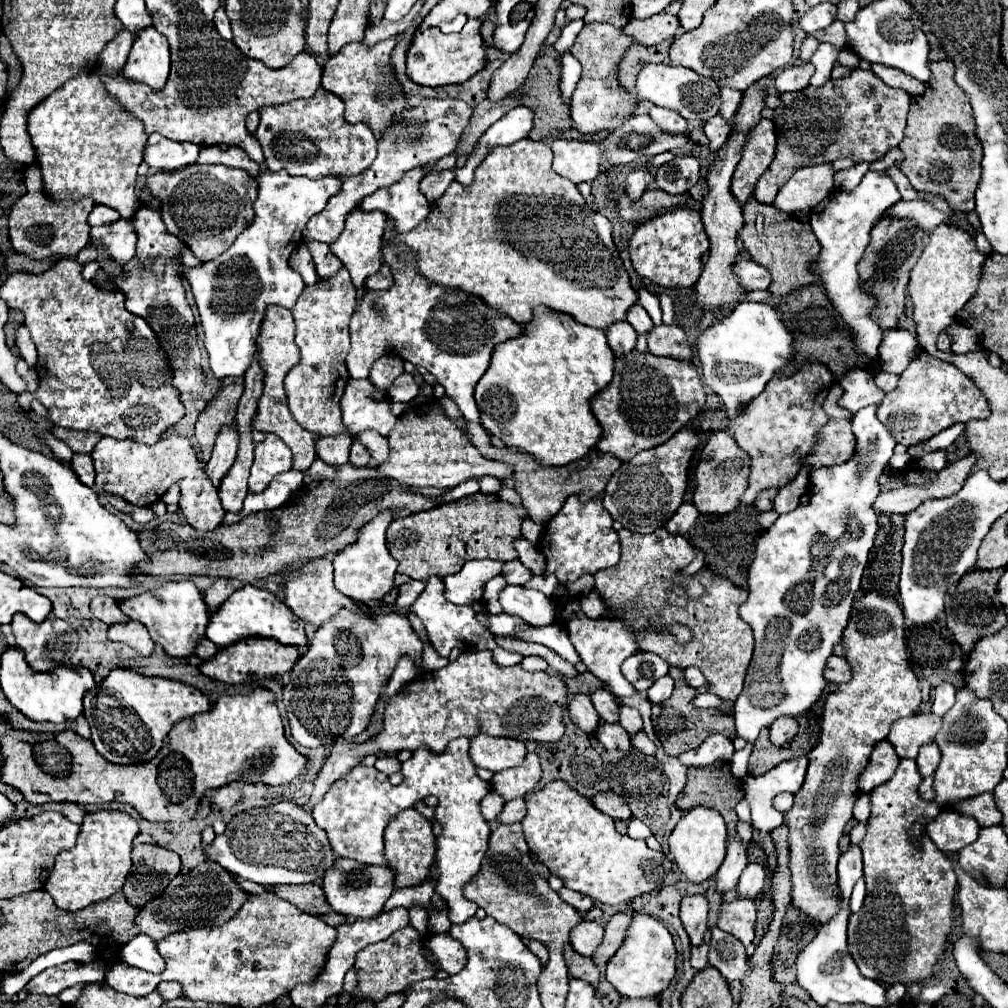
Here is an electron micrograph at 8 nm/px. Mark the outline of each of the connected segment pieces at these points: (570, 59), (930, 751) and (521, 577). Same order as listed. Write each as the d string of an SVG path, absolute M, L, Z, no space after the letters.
M572 54L562 56L562 96L570 100L580 78L580 62Z
M932 742L932 744L924 744L918 752L918 758L916 758L916 764L918 764L918 770L920 774L926 778L930 774L936 772L938 764L940 764L940 748Z
M520 560L506 562L504 568L502 568L502 576L506 578L508 584L526 584L532 578L530 570Z

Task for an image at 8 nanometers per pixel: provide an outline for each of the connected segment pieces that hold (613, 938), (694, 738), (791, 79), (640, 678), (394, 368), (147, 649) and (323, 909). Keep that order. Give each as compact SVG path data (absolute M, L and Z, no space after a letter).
M626 910L626 912L618 912L610 918L610 922L606 924L606 934L604 934L604 942L600 944L600 948L596 950L594 958L612 958L616 954L616 950L622 946L624 938L626 938L626 932L628 932L628 926L632 922L632 916L634 916L634 910Z
M672 666L670 676L676 680L676 688L674 688L672 696L662 704L652 706L652 724L654 724L656 736L662 742L668 756L678 756L682 752L696 750L710 734L724 734L730 740L736 738L736 726L734 726L732 714L724 714L720 710L702 710L692 704L692 700L698 696L698 692L686 684L684 668Z
M800 64L784 68L776 76L776 90L778 92L798 92L810 84L810 78L814 76L812 64Z
M636 652L622 664L622 674L636 688L636 692L646 692L660 676L668 674L670 664L652 652Z
M384 354L374 362L368 378L376 388L388 390L394 378L398 378L402 372L404 372L404 362L396 354Z
M134 620L110 626L108 628L108 640L128 644L130 648L134 648L142 656L148 656L154 650L154 642L152 642L146 626L140 622L134 622Z
M280 884L280 886L272 886L272 890L280 898L296 904L300 910L322 918L332 928L338 928L338 926L348 922L348 918L344 918L342 914L336 914L328 906L328 900L324 898L324 890L318 884L304 884L304 886L284 886L284 884Z

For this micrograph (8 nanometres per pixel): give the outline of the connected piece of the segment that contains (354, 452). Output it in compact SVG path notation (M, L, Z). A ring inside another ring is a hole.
M354 440L352 448L350 448L350 464L354 464L354 466L368 466L368 462L370 462L368 448L360 440Z

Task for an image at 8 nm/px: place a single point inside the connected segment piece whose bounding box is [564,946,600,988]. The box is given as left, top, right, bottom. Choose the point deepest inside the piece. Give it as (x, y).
(580, 967)

